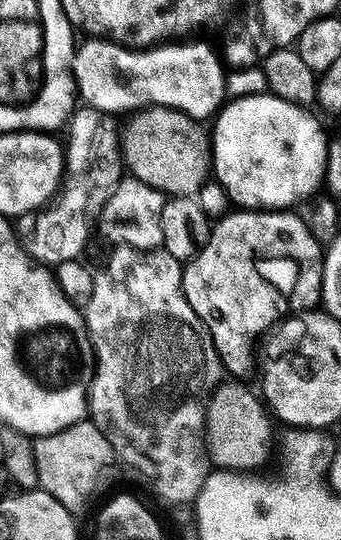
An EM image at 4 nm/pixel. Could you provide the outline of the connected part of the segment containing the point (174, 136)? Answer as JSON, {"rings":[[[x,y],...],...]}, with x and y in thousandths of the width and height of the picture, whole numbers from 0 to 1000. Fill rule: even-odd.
{"rings":[[[469,198],[416,202],[399,213],[381,215],[375,224],[378,233],[370,239],[364,233],[361,239],[361,298],[387,326],[496,365],[563,365],[616,333],[625,296],[619,246],[592,226],[528,209],[522,202]]]}

